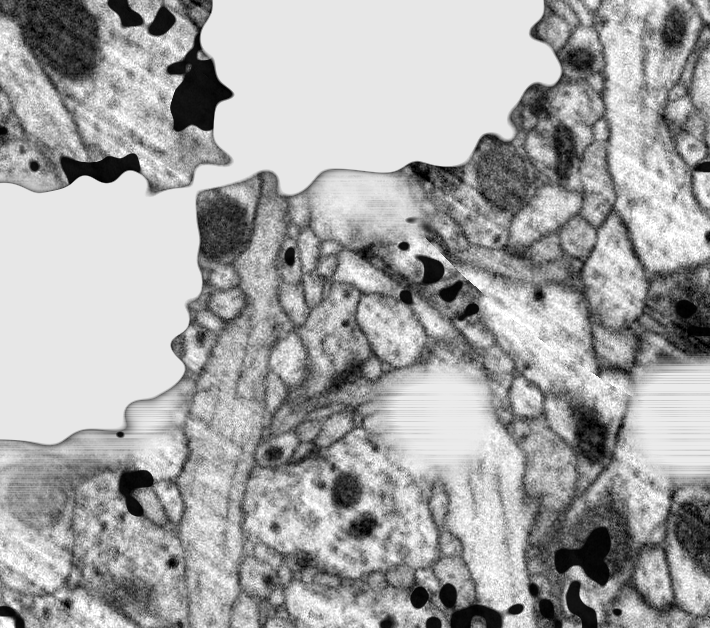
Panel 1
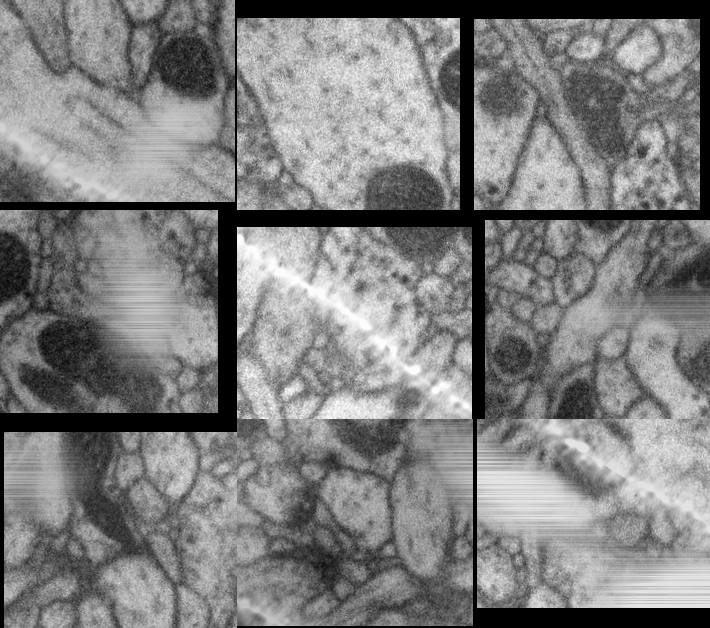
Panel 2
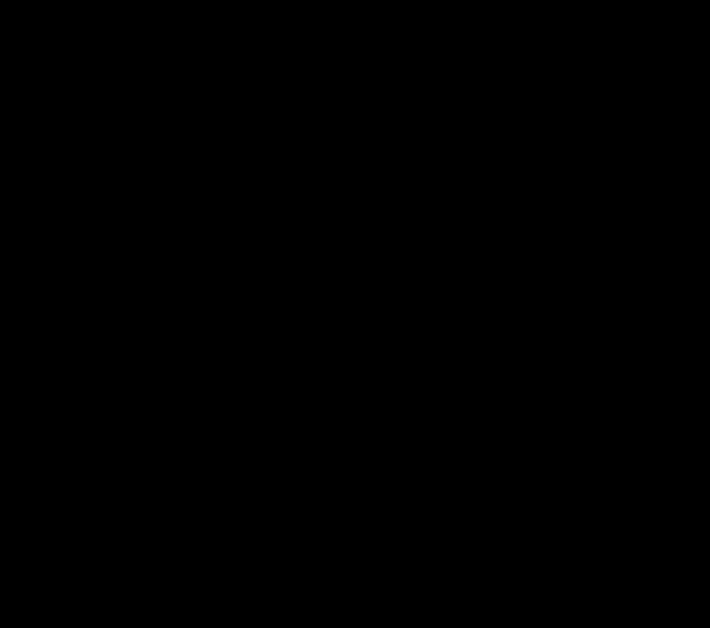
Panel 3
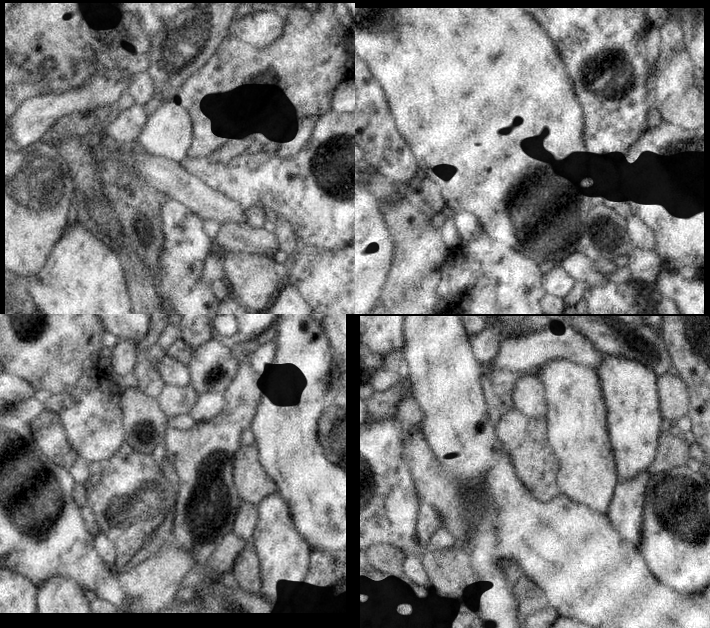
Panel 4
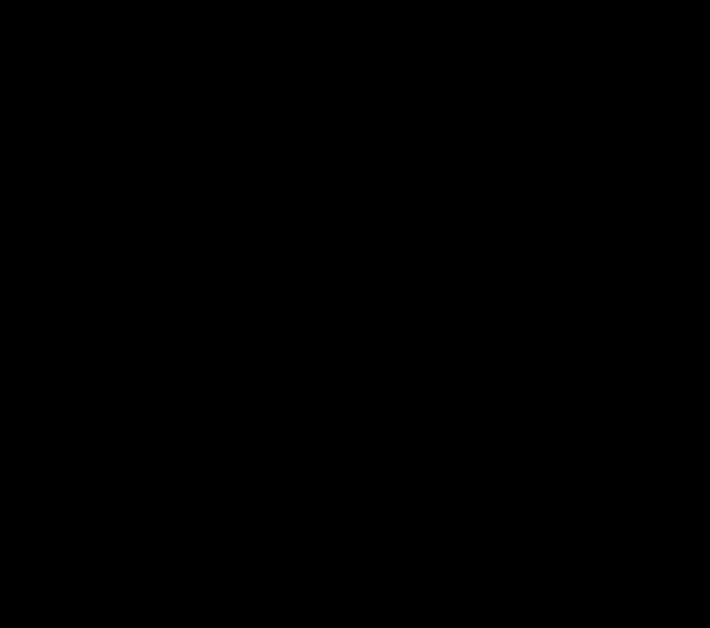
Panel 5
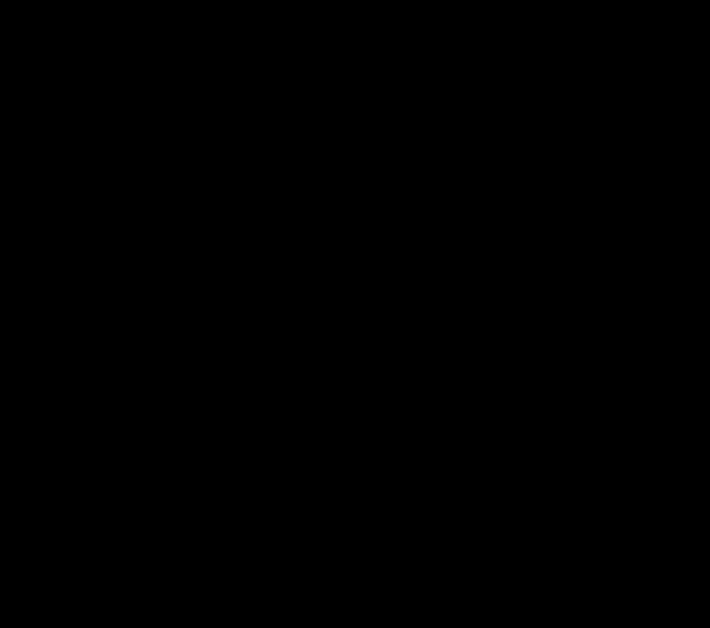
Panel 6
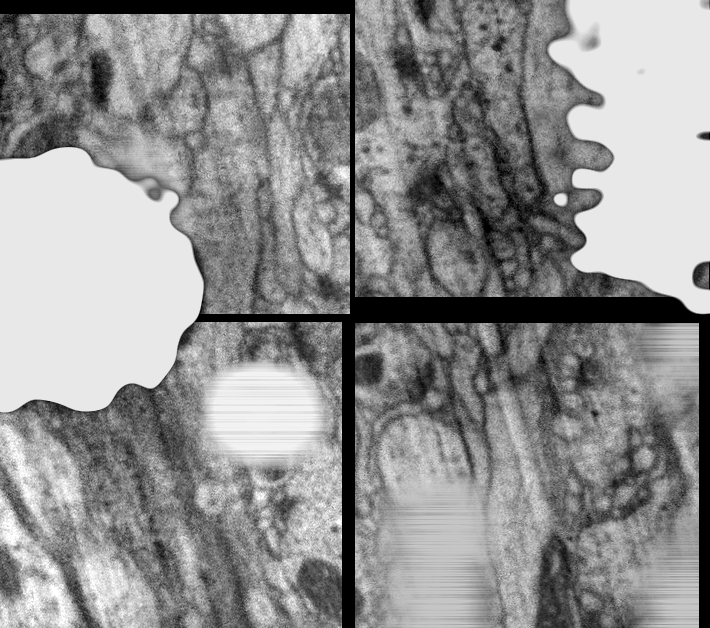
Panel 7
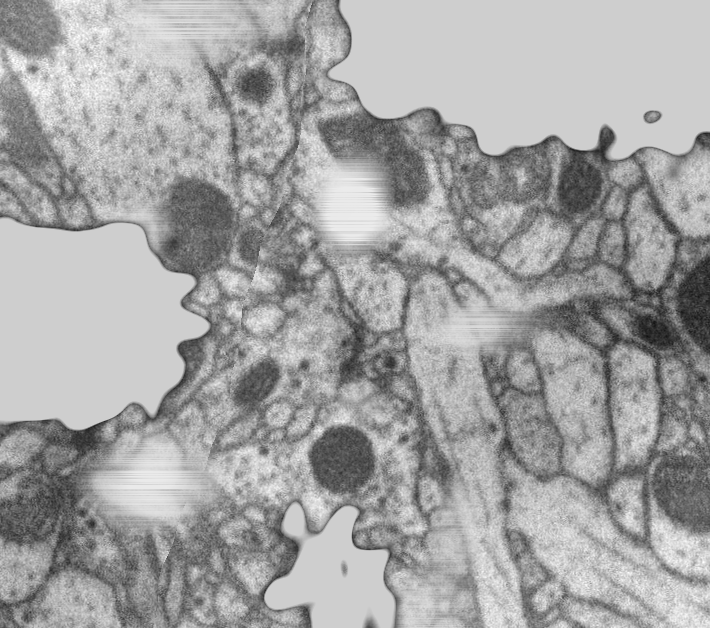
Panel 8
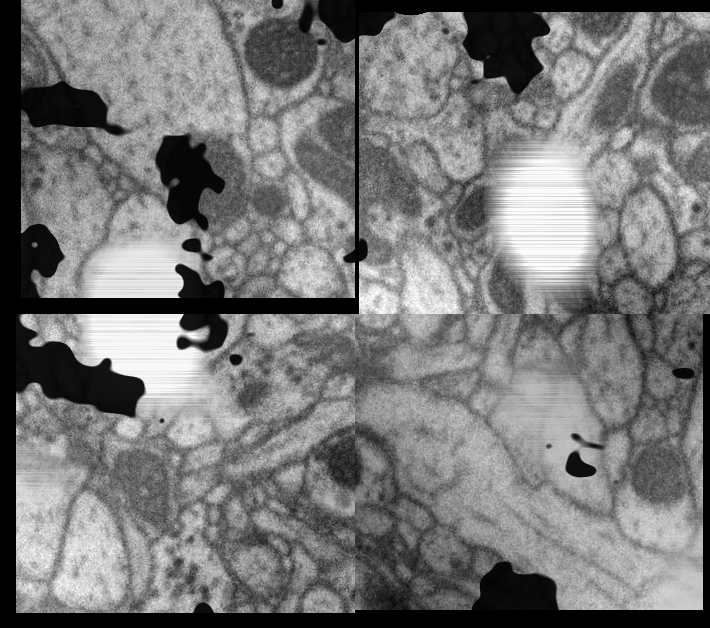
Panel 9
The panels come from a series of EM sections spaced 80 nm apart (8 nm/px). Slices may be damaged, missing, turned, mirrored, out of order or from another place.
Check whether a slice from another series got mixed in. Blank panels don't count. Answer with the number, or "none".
7

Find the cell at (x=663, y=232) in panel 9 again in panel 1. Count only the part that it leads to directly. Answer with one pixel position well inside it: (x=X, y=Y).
(x=616, y=287)

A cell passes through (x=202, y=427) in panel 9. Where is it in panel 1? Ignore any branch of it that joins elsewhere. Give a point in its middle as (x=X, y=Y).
(x=162, y=456)

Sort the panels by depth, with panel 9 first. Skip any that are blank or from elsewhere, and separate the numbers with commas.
9, 2, 4, 8, 1

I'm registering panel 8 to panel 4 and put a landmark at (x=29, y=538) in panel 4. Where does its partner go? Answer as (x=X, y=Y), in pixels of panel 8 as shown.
(x=398, y=221)

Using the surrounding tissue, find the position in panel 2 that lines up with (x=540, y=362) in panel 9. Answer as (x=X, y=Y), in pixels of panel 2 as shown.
(x=71, y=598)

